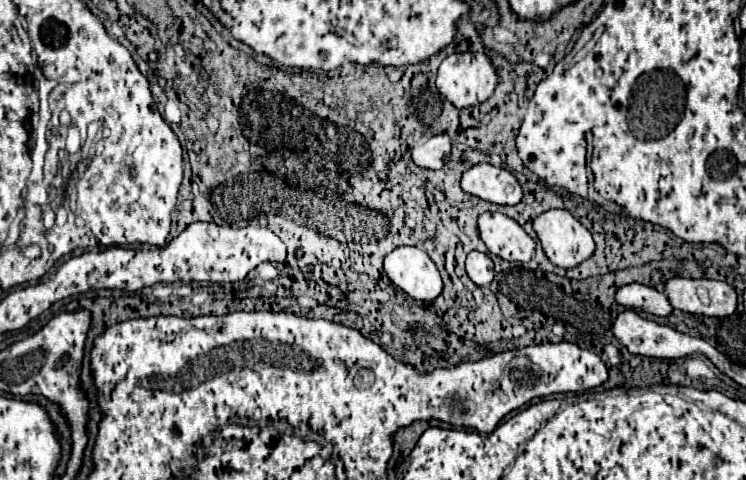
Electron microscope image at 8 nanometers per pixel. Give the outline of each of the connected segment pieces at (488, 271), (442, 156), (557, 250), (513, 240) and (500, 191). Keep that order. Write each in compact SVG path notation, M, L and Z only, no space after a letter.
M470 252L466 258L466 272L470 280L478 286L488 286L494 280L494 264L488 254Z
M438 134L438 136L428 138L424 144L414 146L412 148L412 160L414 160L416 166L430 168L430 170L440 170L450 156L450 148L452 148L450 136L448 134Z
M548 210L542 212L540 216L536 216L532 220L532 228L542 244L544 254L548 256L548 260L560 268L574 268L580 262L584 262L586 258L592 256L594 252L594 240L592 234L568 212L568 210Z
M484 212L478 216L478 234L488 250L508 262L528 262L534 256L536 242L522 230L522 226L500 214Z
M474 164L462 174L460 186L466 194L494 204L518 204L522 200L522 186L506 170L492 164Z

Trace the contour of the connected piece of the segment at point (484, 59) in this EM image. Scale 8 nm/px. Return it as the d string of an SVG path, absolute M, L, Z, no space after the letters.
M456 52L450 54L442 60L436 76L436 88L438 92L452 102L456 108L470 108L470 106L480 106L484 100L488 100L498 86L500 76L496 72L496 66L484 52Z

